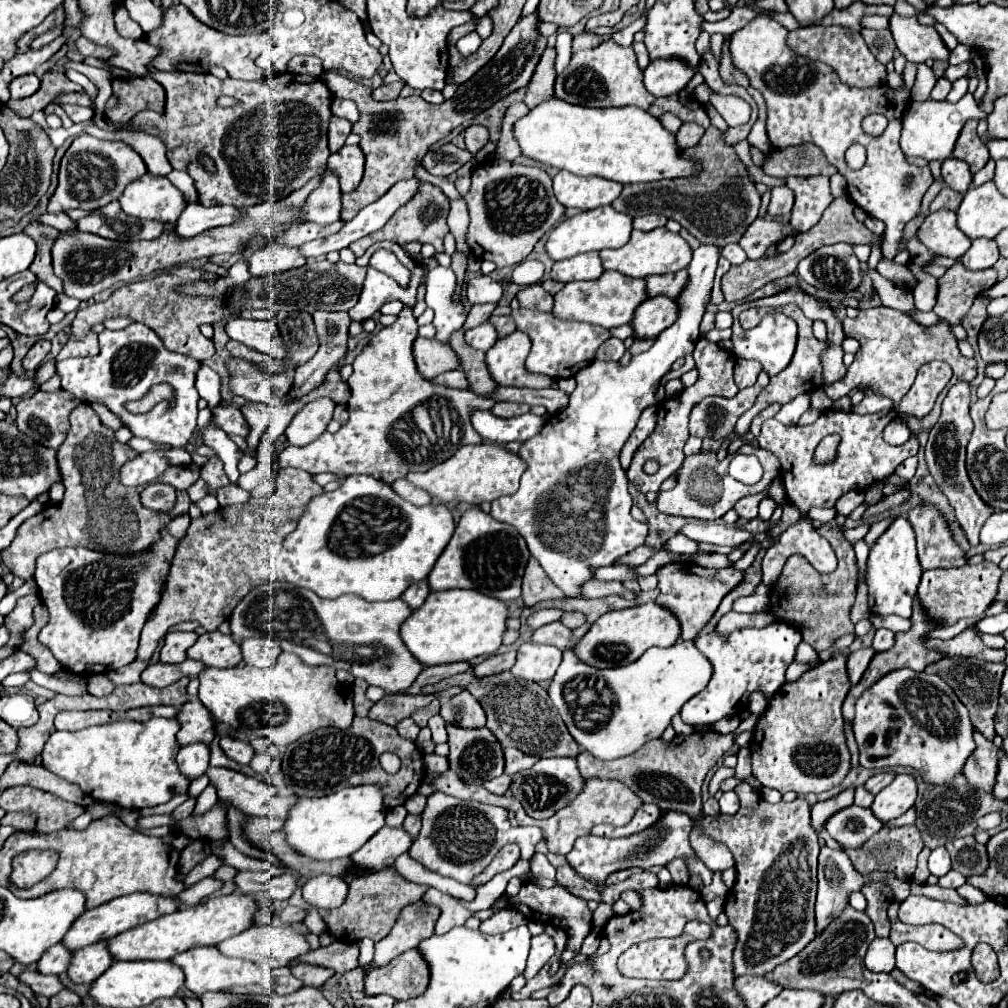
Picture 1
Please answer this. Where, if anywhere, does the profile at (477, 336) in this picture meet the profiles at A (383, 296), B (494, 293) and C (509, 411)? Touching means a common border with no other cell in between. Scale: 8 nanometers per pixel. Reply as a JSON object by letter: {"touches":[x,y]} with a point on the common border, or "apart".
{"A":"apart","B":"apart","C":"apart"}

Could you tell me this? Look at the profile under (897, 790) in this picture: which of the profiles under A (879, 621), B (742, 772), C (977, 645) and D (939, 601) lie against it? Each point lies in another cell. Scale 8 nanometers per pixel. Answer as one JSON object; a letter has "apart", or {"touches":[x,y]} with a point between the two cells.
{"A":"apart","B":"apart","C":"apart","D":"apart"}

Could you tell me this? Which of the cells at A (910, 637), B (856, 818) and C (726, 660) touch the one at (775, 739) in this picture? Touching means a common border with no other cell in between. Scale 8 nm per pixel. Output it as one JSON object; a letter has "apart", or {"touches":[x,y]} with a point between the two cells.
{"A":{"touches":[843,702]},"B":"apart","C":{"touches":[778,689]}}

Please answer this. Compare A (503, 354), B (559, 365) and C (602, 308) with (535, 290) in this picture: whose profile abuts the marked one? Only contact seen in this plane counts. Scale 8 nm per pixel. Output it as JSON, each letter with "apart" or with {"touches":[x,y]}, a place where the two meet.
{"A":"apart","B":{"touches":[535,309]},"C":{"touches":[554,302]}}

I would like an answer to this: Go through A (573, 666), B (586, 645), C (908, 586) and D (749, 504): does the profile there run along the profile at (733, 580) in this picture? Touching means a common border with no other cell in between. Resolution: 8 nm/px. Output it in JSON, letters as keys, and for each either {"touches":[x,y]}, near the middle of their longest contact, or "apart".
{"A":{"touches":[687,640]},"B":{"touches":[674,614]},"C":"apart","D":"apart"}

